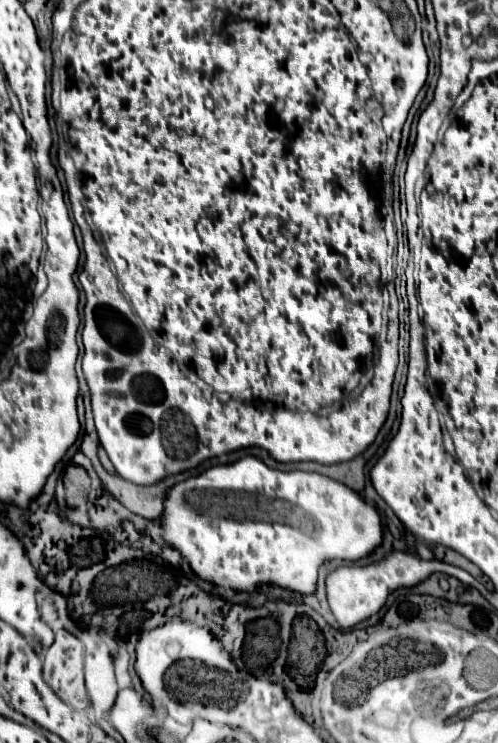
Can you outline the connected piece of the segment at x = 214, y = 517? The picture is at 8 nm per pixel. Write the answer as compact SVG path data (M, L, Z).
M243 457L241 461L233 463L233 465L215 465L215 467L209 467L207 471L203 471L201 475L197 477L191 477L179 485L175 485L169 495L167 495L167 501L165 501L165 517L161 517L161 525L163 525L163 539L181 551L181 555L189 561L189 565L193 567L193 571L215 583L215 585L223 585L223 587L229 587L229 589L235 589L235 591L253 591L255 585L261 585L261 583L275 583L275 585L281 585L281 587L287 587L291 591L299 591L299 593L313 593L315 591L315 581L317 581L317 569L323 561L327 559L347 559L347 561L357 561L365 555L369 555L379 543L381 543L381 521L379 521L379 513L371 507L371 505L365 505L363 499L351 491L347 485L343 483L337 483L329 477L323 477L319 473L305 473L305 471L273 471L269 469L263 461L255 459L255 457Z

